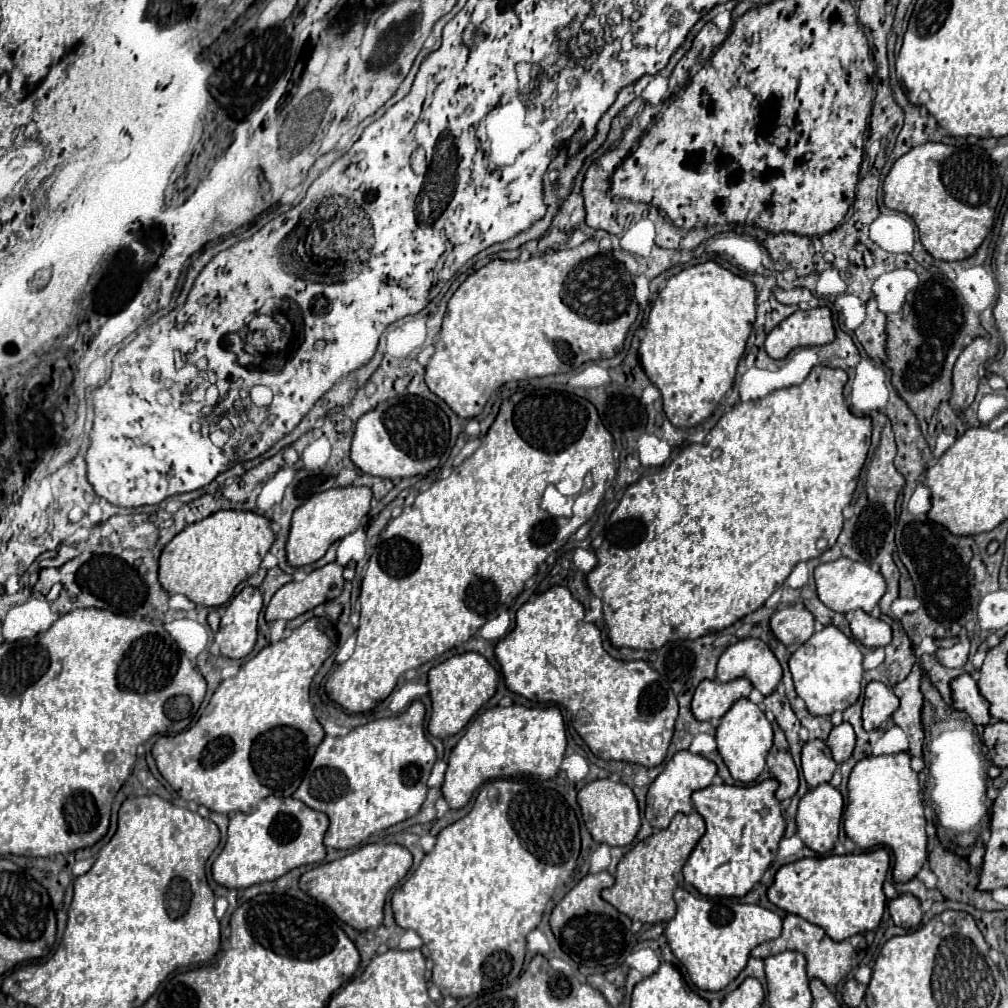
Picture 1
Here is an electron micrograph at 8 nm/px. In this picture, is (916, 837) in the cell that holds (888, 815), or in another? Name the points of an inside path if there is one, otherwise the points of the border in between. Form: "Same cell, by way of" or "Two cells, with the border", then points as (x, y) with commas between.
Same cell, by way of (897, 829)

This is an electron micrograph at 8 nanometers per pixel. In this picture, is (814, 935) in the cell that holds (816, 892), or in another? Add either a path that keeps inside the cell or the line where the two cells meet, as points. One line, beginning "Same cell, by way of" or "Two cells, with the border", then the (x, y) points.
Two cells, with the border (788, 913), (796, 914), (796, 916), (800, 916), (800, 918), (816, 924), (816, 926), (820, 926), (836, 942), (847, 940), (856, 934), (864, 935)

